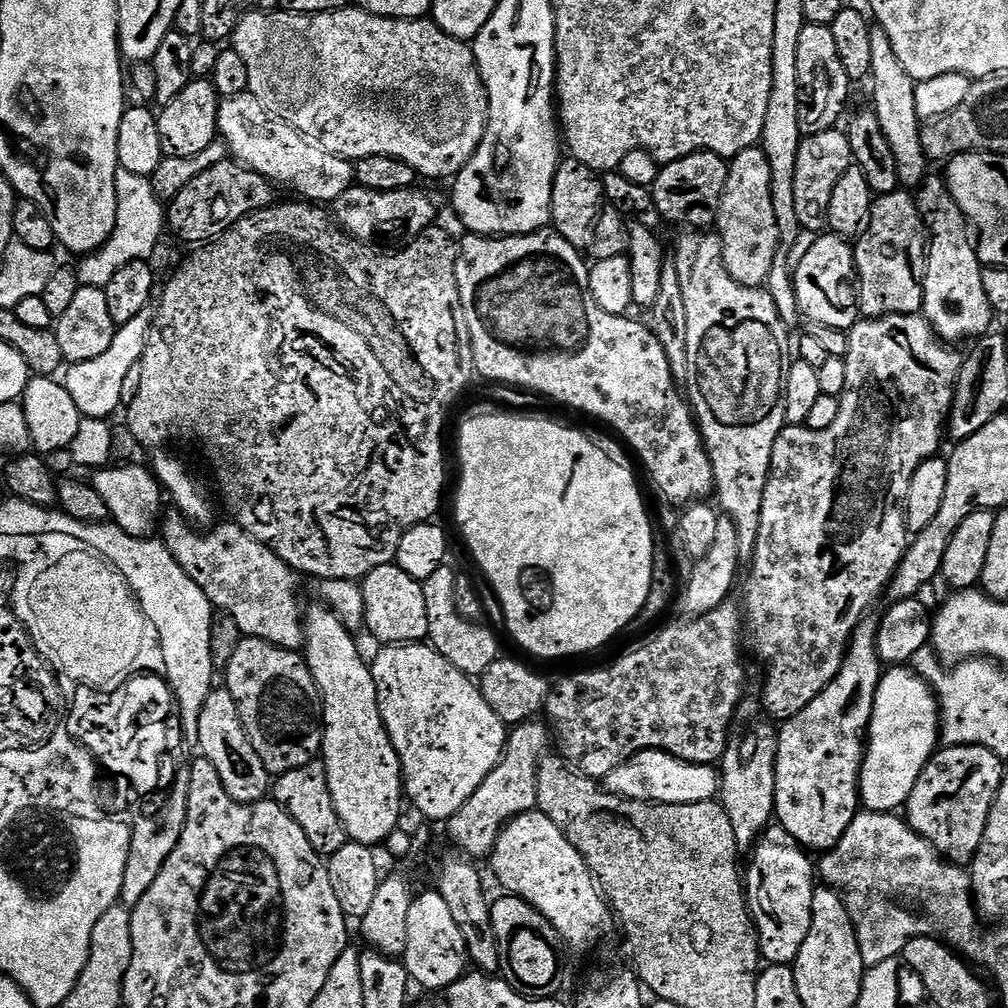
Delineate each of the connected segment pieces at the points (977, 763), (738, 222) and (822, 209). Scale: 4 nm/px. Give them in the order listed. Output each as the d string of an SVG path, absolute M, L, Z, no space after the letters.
M950 745L933 752L922 770L906 805L908 825L945 860L961 866L972 863L986 822L994 806L994 798L1006 775L1005 761L982 745Z
M763 147L747 148L731 157L715 227L724 244L724 264L732 277L742 286L761 287L774 266L774 254L780 249L772 201L772 174Z
M833 130L801 139L794 174L794 210L798 210L801 229L819 233L825 227L830 194L834 194L834 186L838 186L838 178L842 178L842 174L846 174L853 164L852 147L843 131Z

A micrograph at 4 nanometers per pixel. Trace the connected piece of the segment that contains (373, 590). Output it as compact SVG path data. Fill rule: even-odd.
M394 562L386 566L378 566L370 570L370 574L362 581L364 590L364 623L367 631L372 631L381 641L381 645L415 644L428 640L428 619L426 618L426 598L421 581L410 578L406 570L402 570Z

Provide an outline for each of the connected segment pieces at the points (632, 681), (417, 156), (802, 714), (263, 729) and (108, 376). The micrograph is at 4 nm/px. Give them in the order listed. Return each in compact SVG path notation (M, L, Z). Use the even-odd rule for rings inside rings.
M725 602L719 604L714 610L701 612L688 619L692 620L686 621L685 624L672 624L669 628L661 627L655 633L657 636L649 644L642 645L637 652L626 653L621 660L614 661L609 668L596 668L593 672L576 672L573 676L564 676L557 684L555 681L551 685L548 701L544 703L543 711L548 712L546 720L554 733L555 747L556 744L560 747L557 748L559 755L563 756L573 768L577 768L579 772L587 776L603 778L610 774L610 770L626 763L636 752L645 752L651 748L659 748L691 764L715 765L723 756L724 748L730 739L732 722L738 715L740 701L746 696L746 692L744 692L744 664L740 661L740 612L732 605L732 602Z
M362 6L339 8L333 12L316 12L313 16L283 10L270 13L253 10L238 22L230 37L230 44L235 52L242 54L242 62L246 62L246 70L250 73L248 91L254 98L258 98L258 102L262 102L262 106L266 106L270 114L282 118L302 135L322 145L326 151L345 156L347 160L355 162L371 156L389 156L406 162L421 177L444 180L447 176L448 179L454 178L467 166L484 137L488 125L488 92L480 77L476 55L465 41L446 34L431 19L402 20L395 16L379 16L370 14Z
M879 619L861 620L848 642L848 652L835 680L828 683L810 706L802 706L798 714L778 728L774 816L779 827L785 828L801 848L816 854L829 852L862 808L860 767L882 675L876 645L879 629Z
M244 638L230 658L226 675L226 687L238 706L242 726L269 774L277 777L286 770L298 770L321 755L324 706L308 661L299 651Z
M147 311L130 319L124 325L117 327L114 342L110 342L110 350L98 358L90 358L90 362L78 362L71 365L63 373L62 383L68 389L70 398L74 398L74 406L78 406L81 417L107 421L115 408L121 407L122 381L130 366L139 364L144 356L144 347L148 341L148 332L152 329L153 317Z

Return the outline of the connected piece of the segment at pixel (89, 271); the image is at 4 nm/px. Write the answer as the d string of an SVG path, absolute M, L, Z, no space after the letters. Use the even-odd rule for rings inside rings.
M116 170L116 225L110 238L101 248L89 252L78 264L80 283L85 288L107 288L110 278L135 260L151 261L156 247L160 244L160 235L166 232L166 208L154 194L154 186L147 176L130 174L130 170Z

